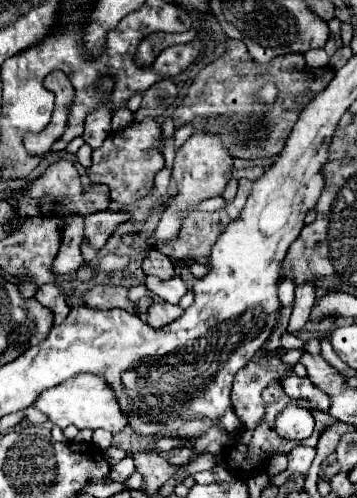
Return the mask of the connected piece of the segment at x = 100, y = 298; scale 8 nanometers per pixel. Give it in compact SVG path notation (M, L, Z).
M95 286L83 298L91 308L123 308L127 312L135 312L133 302L129 302L127 298L127 288L123 286Z

